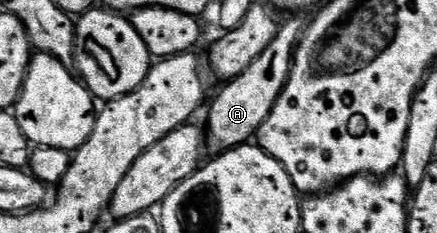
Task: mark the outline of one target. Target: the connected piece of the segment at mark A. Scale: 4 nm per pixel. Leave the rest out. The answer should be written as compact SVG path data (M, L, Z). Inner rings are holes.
M282 24L271 47L267 47L267 51L263 51L263 55L259 55L259 59L255 59L255 63L251 63L251 67L243 71L243 75L234 77L221 87L221 94L214 99L213 106L212 101L208 106L209 129L207 125L208 140L212 144L214 141L218 150L238 149L241 145L250 144L260 134L277 100L283 95L289 72L293 69L293 58L298 44L299 29L293 25Z

